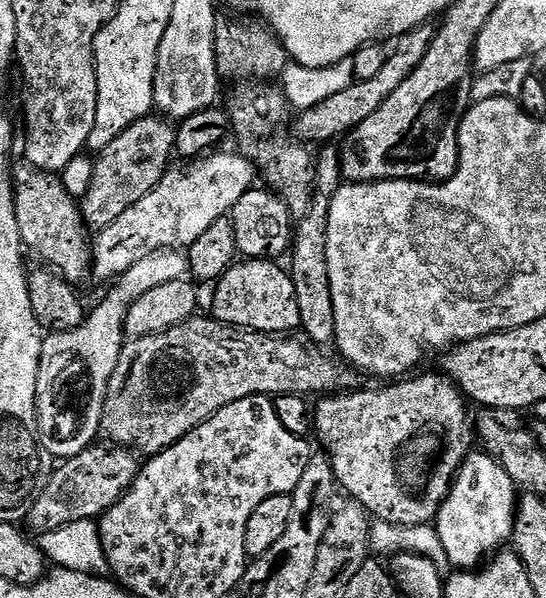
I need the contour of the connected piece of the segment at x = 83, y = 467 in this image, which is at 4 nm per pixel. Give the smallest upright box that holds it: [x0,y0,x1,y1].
[24,445,139,537]

